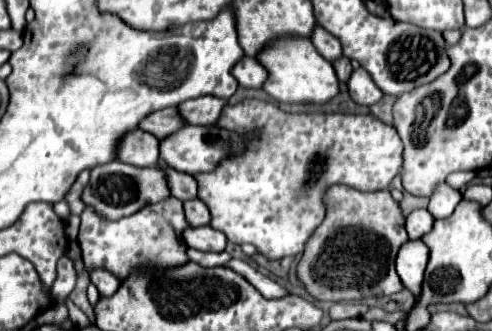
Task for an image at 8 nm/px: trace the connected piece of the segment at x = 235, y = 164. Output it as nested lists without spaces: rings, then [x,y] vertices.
[[[243,100],[235,106],[223,108],[217,126],[229,130],[251,130],[251,126],[263,126],[267,142],[263,142],[259,150],[247,150],[243,158],[227,158],[227,162],[211,174],[197,174],[199,198],[209,206],[213,216],[211,226],[215,230],[221,230],[233,244],[253,244],[271,260],[297,256],[305,250],[315,226],[323,222],[323,196],[327,188],[333,184],[347,184],[361,190],[389,188],[403,164],[403,142],[397,130],[371,114],[287,114],[263,100]]]

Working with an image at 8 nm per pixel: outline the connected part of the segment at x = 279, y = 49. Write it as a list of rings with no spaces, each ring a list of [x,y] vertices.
[[[283,42],[283,46],[275,46],[275,50],[263,50],[263,58],[259,62],[267,68],[269,78],[263,90],[285,104],[327,104],[339,94],[339,80],[331,62],[327,62],[313,42]]]

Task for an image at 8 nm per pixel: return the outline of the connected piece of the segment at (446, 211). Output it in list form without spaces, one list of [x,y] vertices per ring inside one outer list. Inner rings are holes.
[[[443,184],[439,186],[439,190],[435,190],[435,194],[431,196],[431,202],[429,202],[429,212],[435,216],[435,218],[447,218],[455,206],[461,202],[461,192],[459,190],[453,190],[449,184]]]

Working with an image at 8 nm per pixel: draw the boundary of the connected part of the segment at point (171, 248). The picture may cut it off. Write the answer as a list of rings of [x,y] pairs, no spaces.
[[[169,198],[167,202],[161,202],[159,206],[147,206],[147,208],[139,210],[137,214],[131,214],[131,216],[119,218],[119,220],[101,218],[91,206],[87,206],[80,218],[79,246],[87,272],[101,268],[101,270],[115,274],[119,280],[125,280],[131,276],[133,270],[155,270],[155,268],[169,270],[169,268],[185,266],[189,262],[187,244],[183,244],[183,232],[185,232],[185,228],[189,228],[189,222],[183,212],[183,202],[179,202],[177,198]]]

